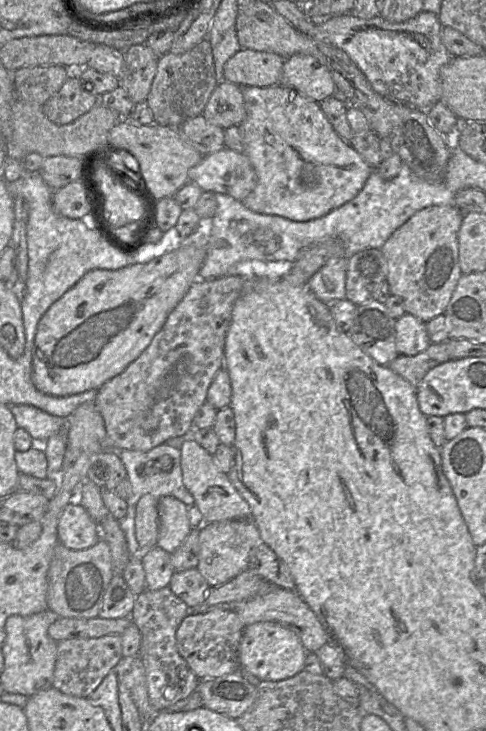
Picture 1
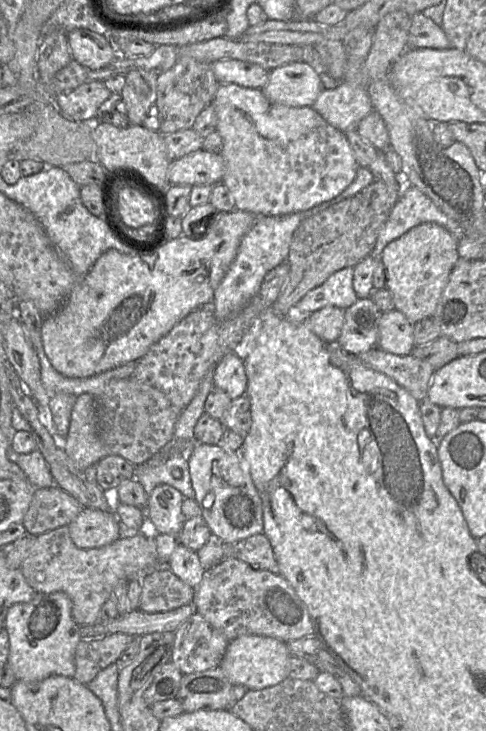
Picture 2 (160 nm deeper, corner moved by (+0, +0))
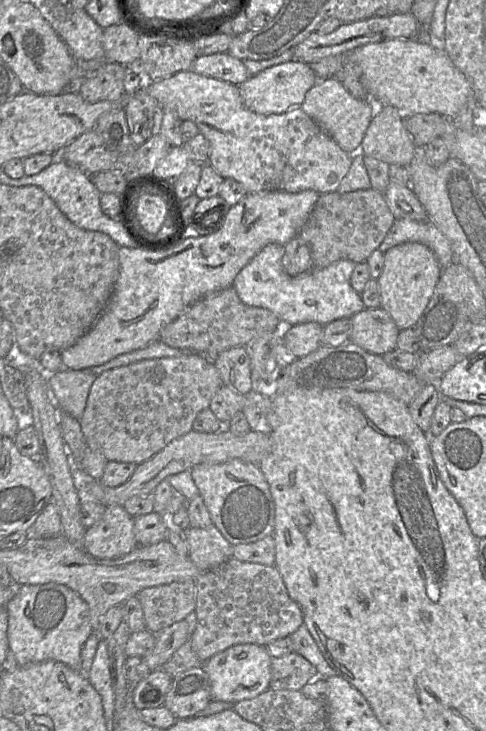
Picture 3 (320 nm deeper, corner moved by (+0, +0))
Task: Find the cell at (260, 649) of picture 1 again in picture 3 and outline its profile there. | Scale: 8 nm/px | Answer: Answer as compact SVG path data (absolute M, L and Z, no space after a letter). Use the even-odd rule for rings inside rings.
M239 644L220 652L203 664L211 684L212 700L237 703L252 699L270 689L272 657L265 646Z

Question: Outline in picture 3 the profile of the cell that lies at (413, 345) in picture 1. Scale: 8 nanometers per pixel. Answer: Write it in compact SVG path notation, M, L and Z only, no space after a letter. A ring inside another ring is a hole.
M364 308L350 319L352 328L349 342L381 356L396 349L400 329L384 309Z

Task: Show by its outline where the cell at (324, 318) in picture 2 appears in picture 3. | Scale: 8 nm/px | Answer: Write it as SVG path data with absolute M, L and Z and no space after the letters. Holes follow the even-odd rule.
M316 322L292 326L283 338L285 349L290 356L299 359L316 351L321 346L323 327Z

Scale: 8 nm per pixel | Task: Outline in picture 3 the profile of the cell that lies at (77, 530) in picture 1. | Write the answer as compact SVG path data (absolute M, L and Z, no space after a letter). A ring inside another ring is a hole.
M119 505L108 506L102 517L86 528L84 550L98 559L117 559L137 545L133 517Z

